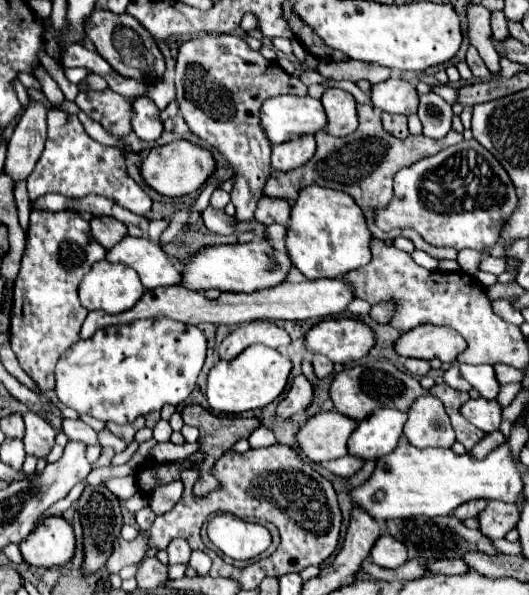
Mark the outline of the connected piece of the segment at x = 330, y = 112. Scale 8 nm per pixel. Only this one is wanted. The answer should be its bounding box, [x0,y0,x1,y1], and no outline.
[320,89,358,135]

